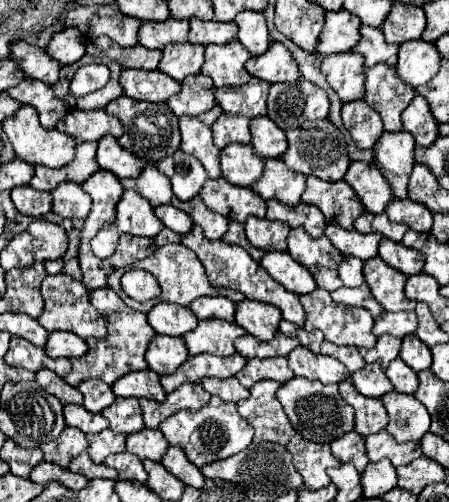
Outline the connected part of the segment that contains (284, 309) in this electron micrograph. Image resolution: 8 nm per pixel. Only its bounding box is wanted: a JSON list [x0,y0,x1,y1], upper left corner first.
[181,224,305,328]

